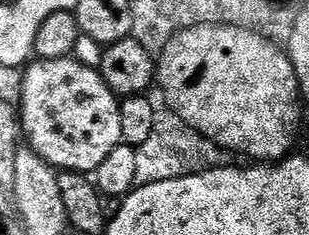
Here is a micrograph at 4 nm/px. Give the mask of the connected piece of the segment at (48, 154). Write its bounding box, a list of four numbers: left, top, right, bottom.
[19,56,122,176]

